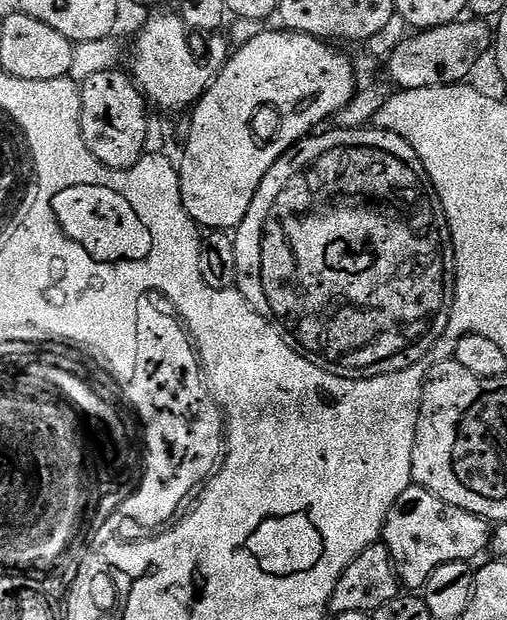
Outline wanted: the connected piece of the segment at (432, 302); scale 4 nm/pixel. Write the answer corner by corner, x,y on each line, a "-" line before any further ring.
331,127
328,129
328,133
319,131
314,135
304,137
302,141
298,141
288,153
281,155
281,159
277,159
277,163
273,163
273,167
269,167
265,179
261,179
261,187
257,187
257,191
253,195
253,203
249,207
245,219
233,233
235,250
237,251
237,279
235,280
237,291
246,299
248,305
252,305
276,329
281,335
281,339
285,339
285,343
289,343
289,347
293,347
293,351
297,355
309,359
309,363
313,363
317,367
334,371
340,375
363,375
368,371
378,375
381,373
394,373
396,369
408,369
411,365
420,364
424,360
423,356
426,353
430,354
434,350
435,344
442,337
445,327
449,323
449,315
451,314
449,270
452,268
455,259
455,250
451,247
451,232
447,226
447,217
443,213
439,196
434,193
427,180
427,172
417,155
417,151
413,151
413,147
409,143
405,143
405,139
401,139
401,135
391,132
390,129
377,129
374,127
366,129
337,129

